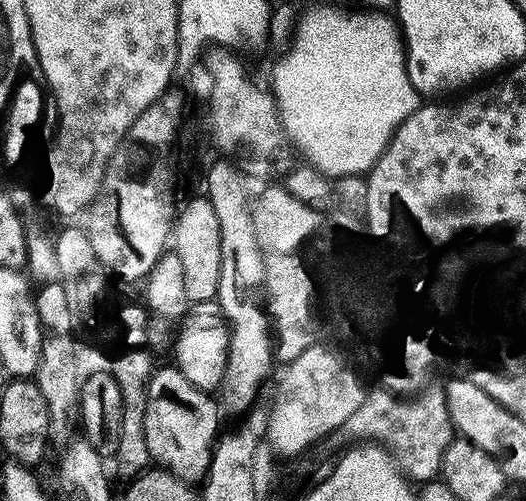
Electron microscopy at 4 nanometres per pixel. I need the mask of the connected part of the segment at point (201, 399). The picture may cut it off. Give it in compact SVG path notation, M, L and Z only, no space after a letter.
M170 365L164 371L156 370L147 384L148 407L145 413L145 437L148 441L151 458L162 470L171 472L177 479L184 483L199 485L207 479L211 471L211 463L214 461L216 444L221 438L219 431L218 402L214 403L212 396L206 391L197 389L185 373L179 371L178 366Z

